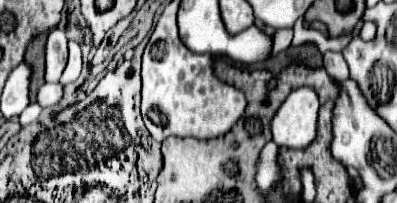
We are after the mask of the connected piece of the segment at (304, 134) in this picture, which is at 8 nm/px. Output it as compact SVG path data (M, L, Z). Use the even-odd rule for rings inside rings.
M312 87L294 89L272 117L272 139L278 147L304 149L318 131L318 93Z

